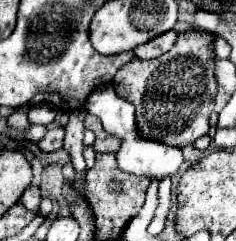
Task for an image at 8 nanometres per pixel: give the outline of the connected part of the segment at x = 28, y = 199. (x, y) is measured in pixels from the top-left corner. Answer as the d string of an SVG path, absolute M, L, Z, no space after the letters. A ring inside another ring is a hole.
M28 187L26 191L24 191L24 195L22 195L22 203L30 209L30 211L36 211L38 209L38 205L40 205L40 187Z

